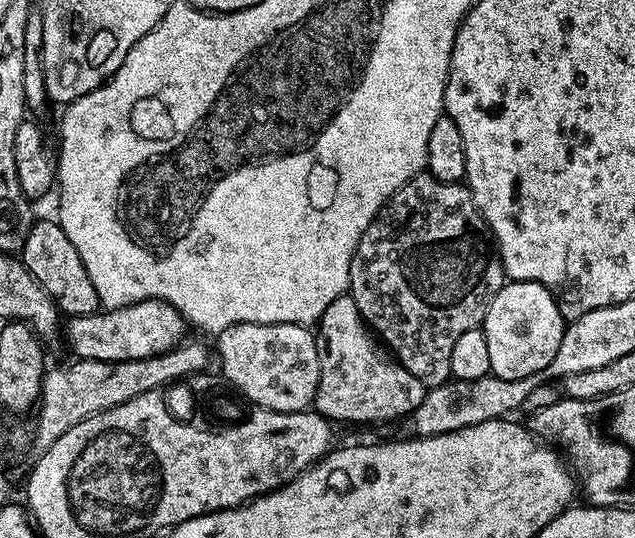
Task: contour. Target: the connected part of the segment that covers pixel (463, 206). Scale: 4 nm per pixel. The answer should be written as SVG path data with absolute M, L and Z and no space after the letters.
M422 174L408 180L381 207L379 214L371 222L371 226L367 226L363 238L359 238L357 249L351 258L347 292L348 295L352 296L355 306L359 306L359 314L365 319L366 324L383 341L384 347L408 372L415 374L415 378L419 378L419 382L423 382L426 389L430 390L450 381L453 374L451 370L451 350L455 346L455 342L459 342L459 337L467 334L467 330L481 328L484 325L485 315L495 298L495 294L499 294L499 290L506 282L505 268L501 265L501 258L493 239L493 233L489 231L489 224L483 218L481 211L477 209L472 190L464 183L439 182L439 178Z

